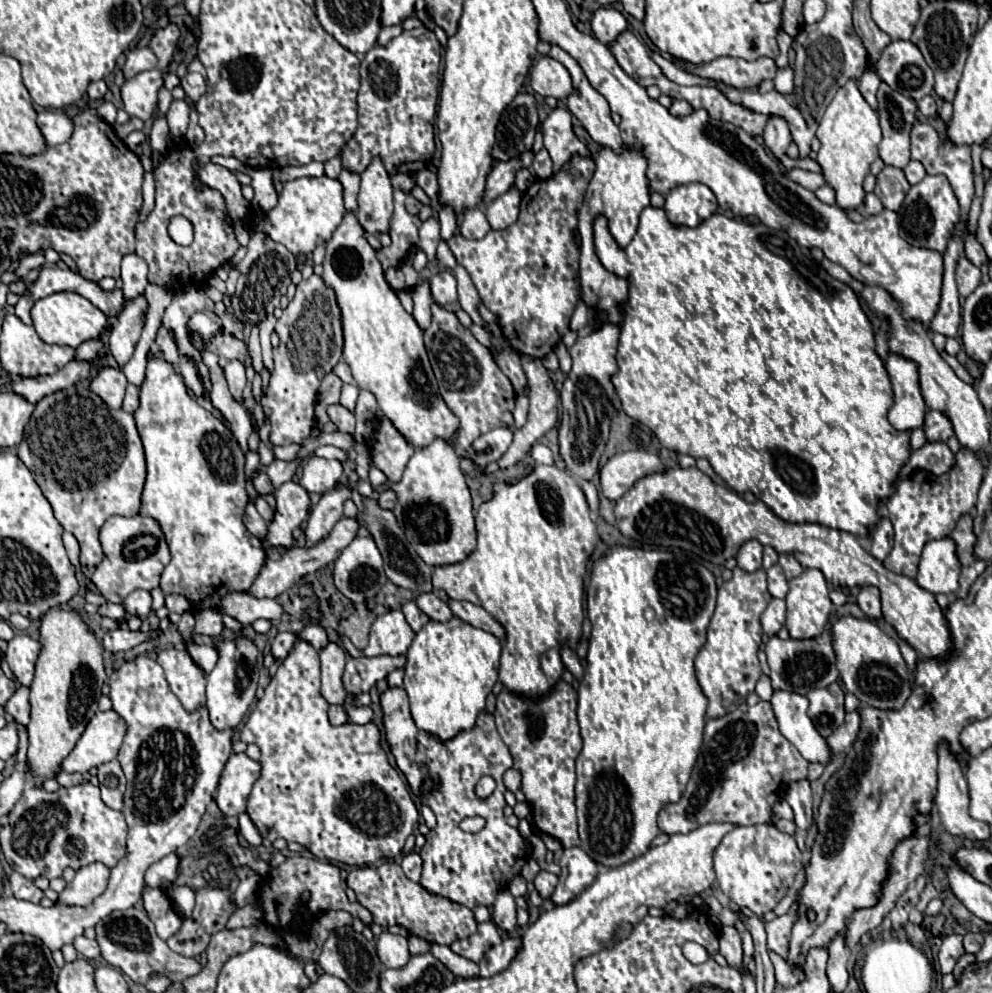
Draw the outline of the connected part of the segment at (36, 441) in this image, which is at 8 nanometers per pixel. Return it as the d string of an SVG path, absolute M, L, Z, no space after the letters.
M90 389L56 391L36 403L18 457L32 471L60 525L78 539L82 565L102 563L98 533L104 521L112 515L134 517L140 511L146 461L134 417L122 409L110 409Z

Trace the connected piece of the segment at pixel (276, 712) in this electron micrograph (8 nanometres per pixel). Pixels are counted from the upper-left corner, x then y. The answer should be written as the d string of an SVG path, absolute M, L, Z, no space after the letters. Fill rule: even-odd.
M296 641L240 731L240 741L258 745L262 753L260 777L248 797L246 813L264 839L274 841L282 837L288 843L296 841L318 859L356 867L404 855L408 837L418 835L420 815L404 781L380 747L378 727L372 721L368 725L346 723L342 727L332 727L326 713L328 705L320 695L318 651L306 641Z

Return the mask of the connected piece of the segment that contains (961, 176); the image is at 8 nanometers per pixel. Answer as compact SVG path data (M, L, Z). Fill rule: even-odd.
M916 121L912 131L910 131L910 151L912 151L912 159L920 161L926 169L928 175L946 175L950 185L954 187L954 193L960 201L962 207L962 219L966 219L968 209L970 209L970 201L974 195L974 183L972 183L972 159L970 159L970 147L968 145L956 145L950 139L944 139L938 135L938 131L928 125L928 123L920 123Z

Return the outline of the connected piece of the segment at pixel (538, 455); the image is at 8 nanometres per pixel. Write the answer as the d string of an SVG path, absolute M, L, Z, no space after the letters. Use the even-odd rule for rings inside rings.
M541 444L533 446L531 450L531 457L536 463L545 465L556 465L560 468L565 469L566 465L561 459L556 459L553 457L553 453L549 448Z

